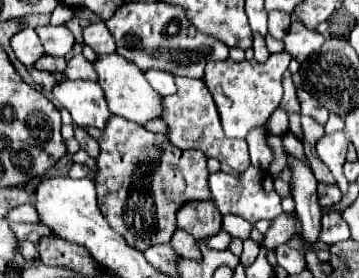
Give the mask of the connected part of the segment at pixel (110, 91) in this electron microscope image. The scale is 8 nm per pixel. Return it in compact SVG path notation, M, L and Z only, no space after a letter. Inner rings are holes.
M111 53L111 55L99 55L99 59L95 61L95 71L99 75L97 83L103 87L109 111L113 115L125 117L125 119L129 119L129 121L133 121L137 125L145 125L147 121L161 119L163 97L149 85L149 81L145 79L143 71L137 69L137 65L125 61L117 53Z

